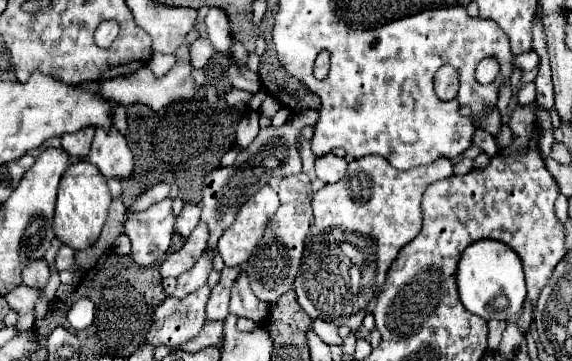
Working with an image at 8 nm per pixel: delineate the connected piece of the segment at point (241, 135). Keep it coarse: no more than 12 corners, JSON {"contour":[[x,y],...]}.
{"contour":[[250,112],[236,128],[236,144],[248,148],[258,134],[260,114]]}

